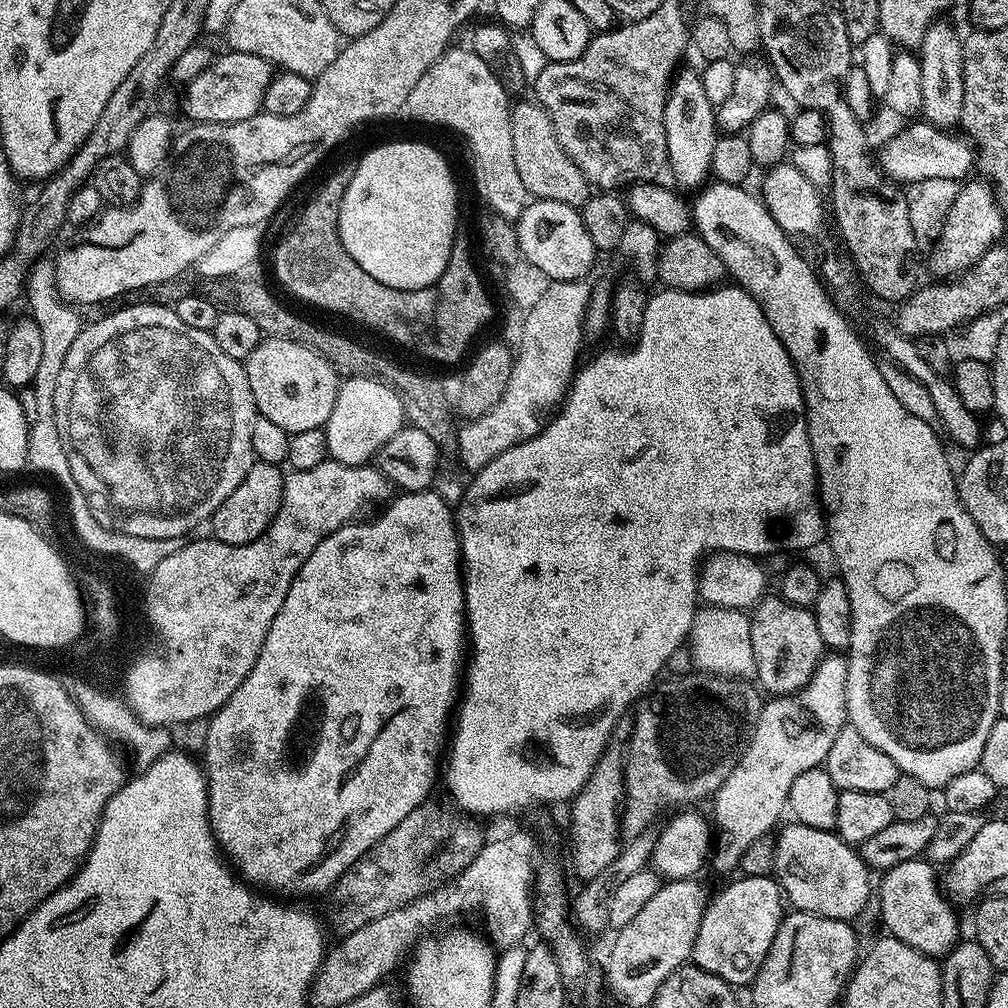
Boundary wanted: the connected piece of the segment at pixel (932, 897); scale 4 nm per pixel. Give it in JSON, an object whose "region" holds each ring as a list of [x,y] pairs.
{"region":[[[917,858],[889,868],[881,876],[884,877],[878,880],[880,916],[888,927],[885,928],[887,935],[927,956],[947,956],[958,943],[960,924],[956,921],[957,909],[942,891],[937,869],[927,859]]]}

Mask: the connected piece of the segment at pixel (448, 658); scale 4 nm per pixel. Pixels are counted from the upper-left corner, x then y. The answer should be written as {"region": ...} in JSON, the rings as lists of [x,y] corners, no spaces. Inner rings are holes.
{"region":[[[434,490],[404,492],[400,494],[400,497],[398,496],[389,499],[383,505],[382,510],[380,510],[384,512],[377,511],[375,513],[377,516],[373,520],[364,518],[359,522],[346,524],[334,534],[327,536],[322,542],[318,542],[318,546],[314,546],[310,558],[306,558],[306,562],[302,562],[294,582],[286,590],[286,602],[282,602],[282,610],[278,610],[278,614],[274,614],[274,622],[270,622],[270,630],[266,634],[266,642],[262,642],[262,650],[258,654],[250,674],[244,679],[242,686],[238,686],[238,690],[234,690],[232,697],[207,721],[208,733],[206,734],[202,751],[202,767],[208,778],[208,818],[212,822],[212,833],[216,836],[216,843],[220,845],[225,857],[234,865],[235,871],[249,885],[255,886],[257,889],[267,890],[272,894],[285,892],[288,895],[285,897],[288,898],[312,896],[315,892],[326,891],[327,893],[335,887],[336,880],[347,871],[348,867],[362,858],[366,854],[366,850],[370,850],[370,846],[374,846],[383,836],[390,834],[390,830],[394,830],[394,826],[398,826],[398,822],[402,822],[402,818],[406,818],[406,814],[410,814],[418,805],[425,803],[429,799],[428,791],[431,790],[432,783],[435,780],[437,783],[438,769],[442,764],[442,749],[445,747],[446,733],[449,731],[450,721],[454,716],[454,709],[457,707],[458,697],[462,692],[462,669],[466,664],[466,617],[464,615],[464,581],[462,579],[462,561],[460,559],[460,537],[456,530],[456,518],[453,509]],[[311,694],[314,694],[321,700],[322,711],[324,711],[323,719],[321,720],[314,720],[314,704],[310,704]]]}

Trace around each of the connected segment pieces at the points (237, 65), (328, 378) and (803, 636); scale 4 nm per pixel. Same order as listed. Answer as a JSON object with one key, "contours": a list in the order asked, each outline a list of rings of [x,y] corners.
{"contours":[[[[231,50],[225,56],[217,55],[198,78],[186,86],[184,108],[189,121],[198,124],[233,124],[257,115],[264,107],[266,86],[270,86],[274,65],[258,54],[242,54]]],[[[264,338],[243,365],[259,415],[282,426],[282,430],[289,434],[323,428],[327,424],[330,410],[334,410],[334,398],[338,398],[342,377],[314,350],[293,340]]],[[[768,594],[751,609],[749,626],[759,687],[773,697],[790,696],[804,688],[826,655],[812,608],[794,606],[778,594]]]]}

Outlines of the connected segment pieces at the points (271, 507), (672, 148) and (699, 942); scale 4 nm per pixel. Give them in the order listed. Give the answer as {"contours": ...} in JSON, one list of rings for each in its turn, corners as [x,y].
{"contours":[[[[256,460],[250,466],[246,478],[234,486],[234,494],[214,510],[210,521],[211,535],[224,544],[242,546],[258,539],[261,534],[274,522],[284,497],[285,473],[281,465]]],[[[681,67],[673,75],[668,85],[664,125],[666,126],[666,146],[668,147],[667,171],[672,171],[676,179],[675,187],[680,190],[692,188],[699,190],[709,183],[714,158],[714,142],[718,135],[716,127],[716,108],[706,98],[706,90],[702,87],[702,78],[694,67]]],[[[745,876],[728,884],[720,893],[709,899],[708,907],[702,914],[702,922],[696,931],[692,947],[691,963],[696,967],[722,978],[733,986],[751,985],[755,980],[766,954],[770,950],[770,942],[774,942],[774,934],[778,934],[778,926],[786,915],[786,900],[782,889],[772,876]]]]}

